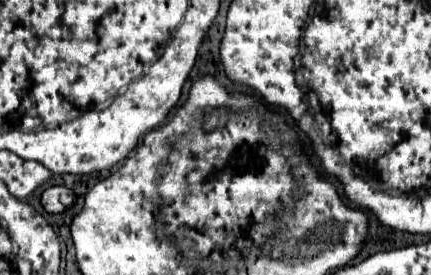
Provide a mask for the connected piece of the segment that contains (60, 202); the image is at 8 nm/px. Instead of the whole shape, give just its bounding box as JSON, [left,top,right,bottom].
[40,186,74,212]

